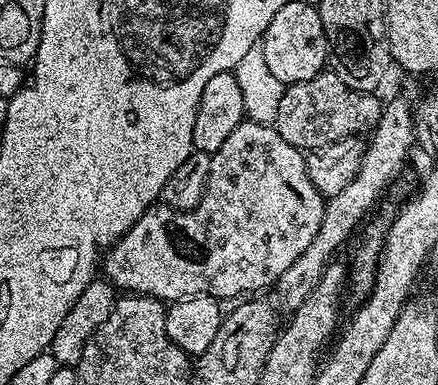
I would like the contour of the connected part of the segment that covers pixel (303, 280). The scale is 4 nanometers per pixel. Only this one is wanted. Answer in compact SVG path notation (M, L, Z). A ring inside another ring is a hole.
M395 97L391 102L388 100L366 142L367 151L361 161L361 171L357 171L357 179L353 179L353 183L348 183L337 195L326 198L321 227L317 235L313 235L313 243L305 247L305 251L297 255L297 263L293 263L293 267L289 267L289 271L279 277L277 290L279 289L280 306L283 304L287 311L293 311L298 305L305 303L327 266L338 254L335 252L354 235L355 228L362 223L363 216L374 207L375 200L383 193L383 188L398 175L399 168L407 161L407 152L411 145L413 149L415 144L415 114L412 102L407 102L403 97Z

